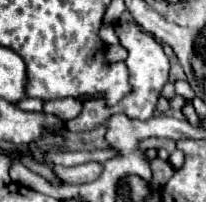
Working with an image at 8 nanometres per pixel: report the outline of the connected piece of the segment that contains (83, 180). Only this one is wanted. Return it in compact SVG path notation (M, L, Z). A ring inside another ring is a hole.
M89 162L89 164L81 164L81 166L73 166L73 168L53 166L51 170L61 184L87 184L87 182L93 182L99 178L99 174L103 172L103 164Z

